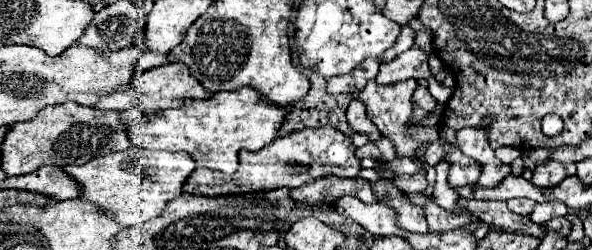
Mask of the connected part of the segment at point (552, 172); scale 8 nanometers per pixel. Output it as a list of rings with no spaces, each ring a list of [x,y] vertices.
[[[539,164],[531,182],[539,188],[551,188],[575,174],[575,164]]]

